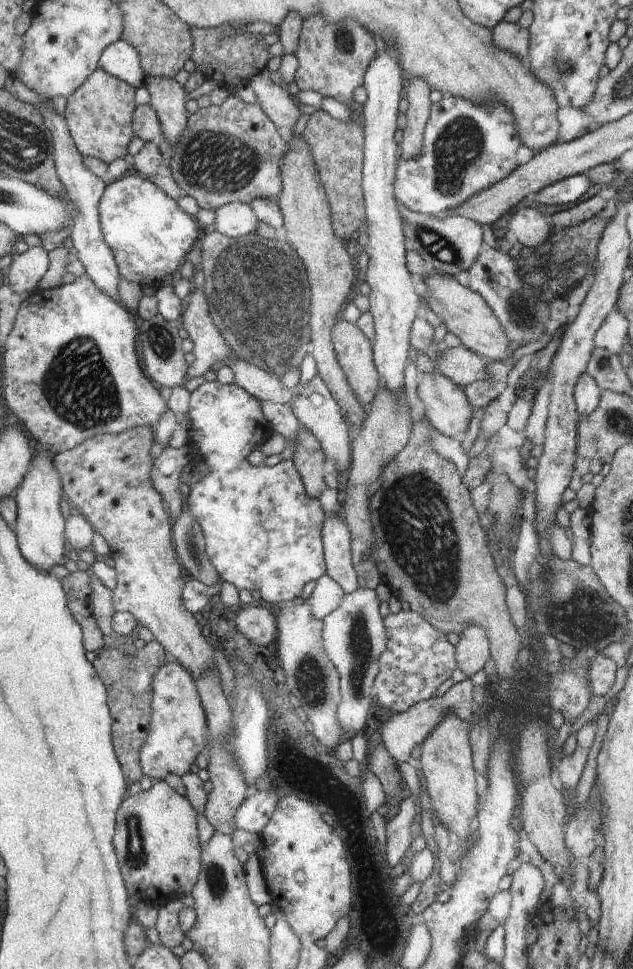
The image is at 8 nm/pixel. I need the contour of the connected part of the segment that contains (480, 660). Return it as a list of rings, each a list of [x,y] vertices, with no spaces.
[[[470,624],[458,636],[455,645],[456,662],[458,669],[469,678],[483,670],[486,661],[491,658],[489,641],[486,632],[478,624]]]

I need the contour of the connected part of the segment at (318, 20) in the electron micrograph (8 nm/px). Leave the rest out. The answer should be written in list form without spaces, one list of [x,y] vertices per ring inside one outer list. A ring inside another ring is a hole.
[[[308,16],[303,20],[294,58],[298,60],[294,81],[300,91],[316,92],[321,98],[333,98],[354,107],[354,90],[365,84],[365,73],[377,52],[376,38],[366,32],[358,20],[344,18],[336,24],[328,24],[322,16]]]

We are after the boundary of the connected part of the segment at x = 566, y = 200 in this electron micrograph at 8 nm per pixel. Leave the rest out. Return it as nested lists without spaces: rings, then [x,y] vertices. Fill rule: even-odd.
[[[584,174],[574,175],[560,182],[551,184],[538,194],[524,198],[524,204],[532,206],[532,202],[540,204],[574,204],[578,202],[589,188],[589,178]]]

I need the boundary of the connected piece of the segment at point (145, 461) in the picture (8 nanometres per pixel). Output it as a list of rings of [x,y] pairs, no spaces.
[[[148,426],[130,428],[120,434],[102,434],[82,440],[78,446],[54,456],[54,464],[62,478],[64,497],[90,522],[93,530],[106,540],[112,558],[116,560],[114,570],[117,573],[117,584],[112,590],[114,611],[125,611],[134,616],[137,623],[148,628],[155,641],[170,652],[173,660],[182,664],[193,678],[200,678],[206,668],[215,666],[217,662],[214,660],[214,647],[202,635],[201,626],[182,606],[181,592],[187,575],[173,547],[170,512],[165,507],[162,496],[152,486],[150,478],[155,461],[152,458],[155,440],[155,429]]]

